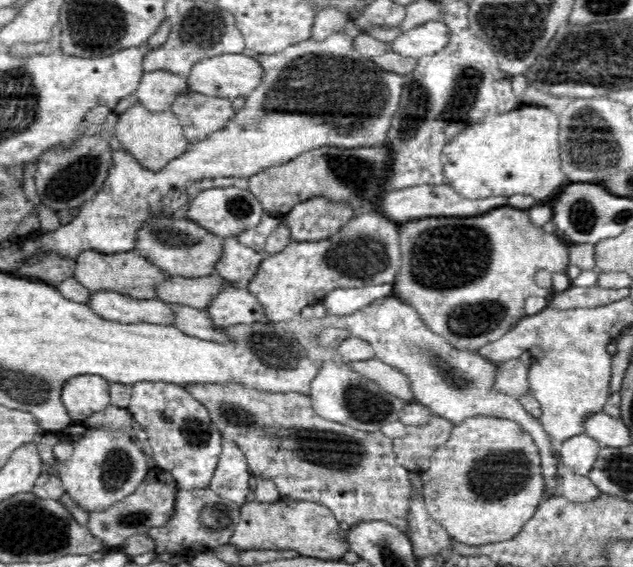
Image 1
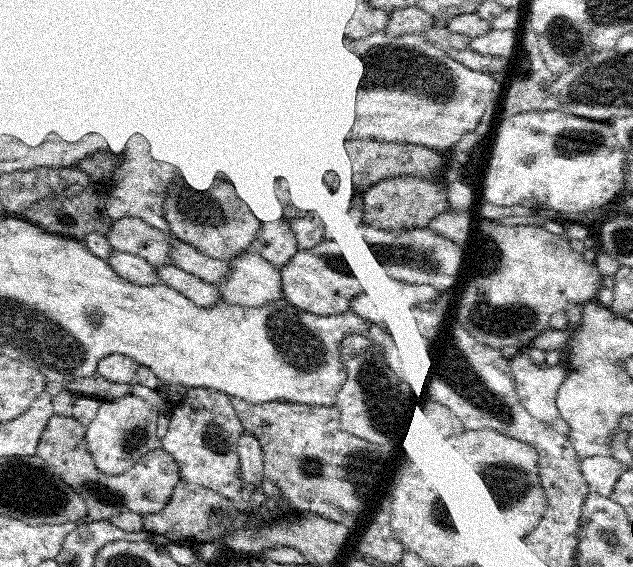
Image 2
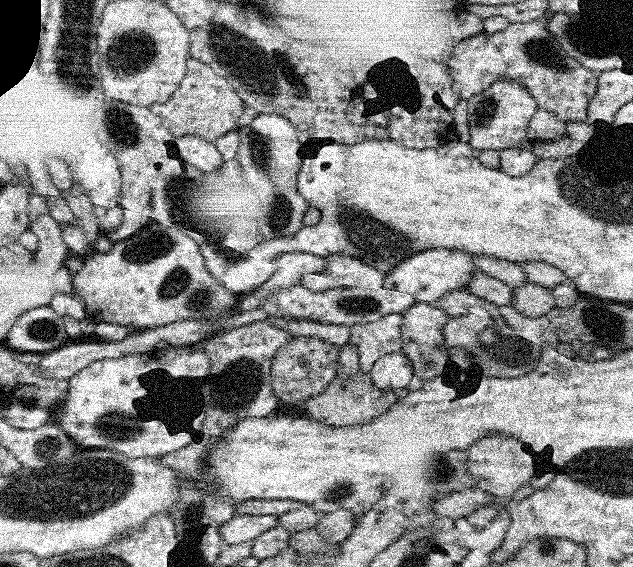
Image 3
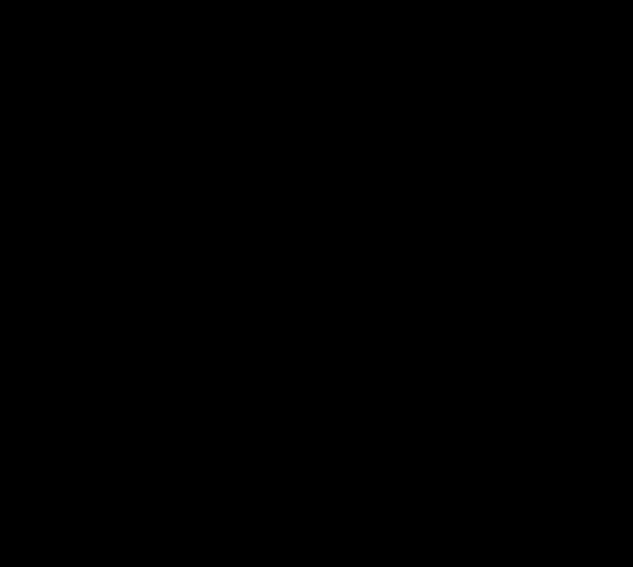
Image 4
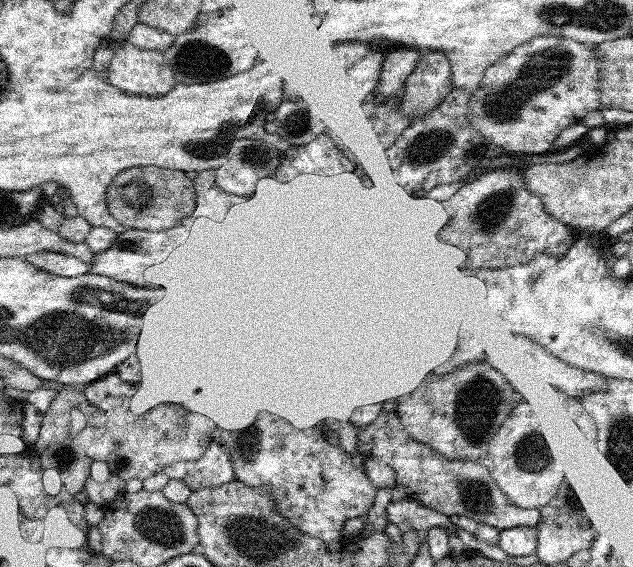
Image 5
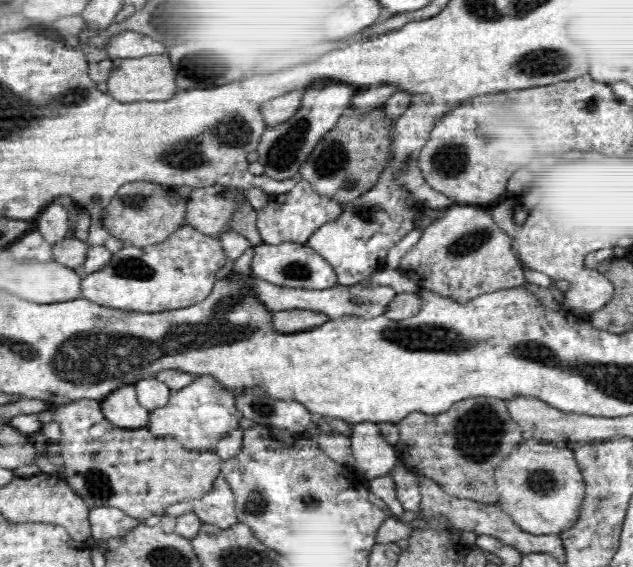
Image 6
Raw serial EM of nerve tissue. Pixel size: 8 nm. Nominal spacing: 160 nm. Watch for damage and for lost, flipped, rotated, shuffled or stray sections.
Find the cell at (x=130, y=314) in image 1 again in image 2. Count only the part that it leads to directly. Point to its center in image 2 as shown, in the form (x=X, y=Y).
(x=129, y=267)

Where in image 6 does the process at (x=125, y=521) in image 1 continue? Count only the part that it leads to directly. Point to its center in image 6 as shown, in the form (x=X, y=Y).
(x=143, y=475)

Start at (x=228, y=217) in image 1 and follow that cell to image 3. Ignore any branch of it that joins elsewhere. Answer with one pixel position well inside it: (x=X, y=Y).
(x=393, y=371)

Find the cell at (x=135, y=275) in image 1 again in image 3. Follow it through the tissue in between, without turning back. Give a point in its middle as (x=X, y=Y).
(x=533, y=299)

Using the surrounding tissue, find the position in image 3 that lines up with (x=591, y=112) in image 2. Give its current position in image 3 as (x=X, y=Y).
(x=100, y=457)

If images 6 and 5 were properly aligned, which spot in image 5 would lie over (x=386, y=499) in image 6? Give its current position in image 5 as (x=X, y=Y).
(x=372, y=469)

